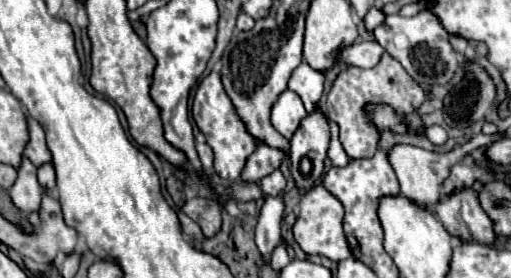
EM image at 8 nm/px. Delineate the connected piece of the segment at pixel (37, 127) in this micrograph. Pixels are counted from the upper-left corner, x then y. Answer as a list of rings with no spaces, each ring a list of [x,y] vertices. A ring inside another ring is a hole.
[[[27,118],[27,126],[29,126],[29,142],[25,146],[25,156],[35,164],[41,166],[45,162],[51,162],[51,154],[45,146],[45,132],[41,130],[41,124],[33,118]]]

